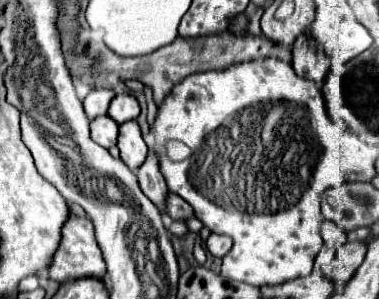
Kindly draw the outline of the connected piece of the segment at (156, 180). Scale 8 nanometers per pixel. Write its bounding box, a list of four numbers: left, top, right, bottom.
[136,151,168,213]

